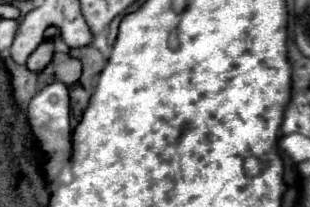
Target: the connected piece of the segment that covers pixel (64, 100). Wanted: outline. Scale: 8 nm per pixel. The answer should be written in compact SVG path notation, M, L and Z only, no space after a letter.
M54 81L50 85L46 85L44 89L40 89L28 107L28 121L32 125L32 131L36 135L36 139L40 141L42 151L48 155L48 163L44 165L46 171L46 179L50 183L54 183L54 179L58 177L58 173L62 171L64 163L66 163L66 155L70 151L70 89L68 85Z

